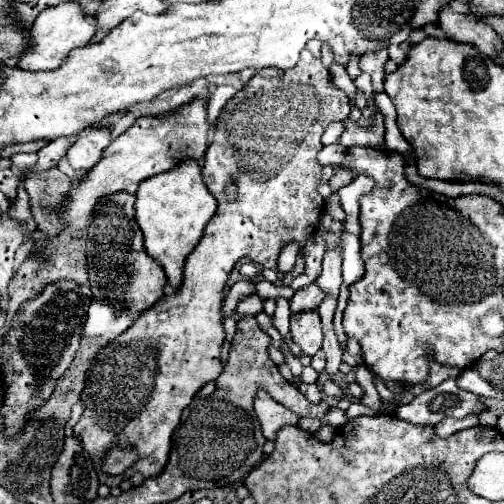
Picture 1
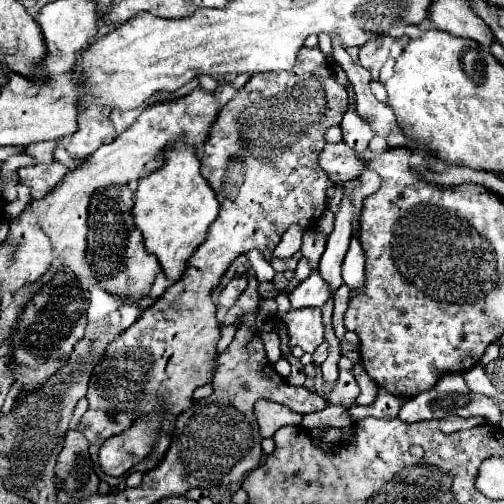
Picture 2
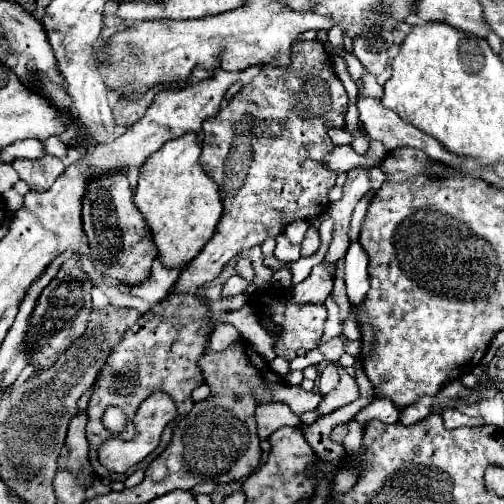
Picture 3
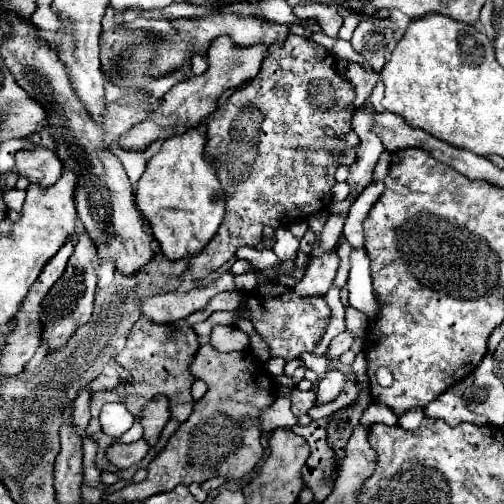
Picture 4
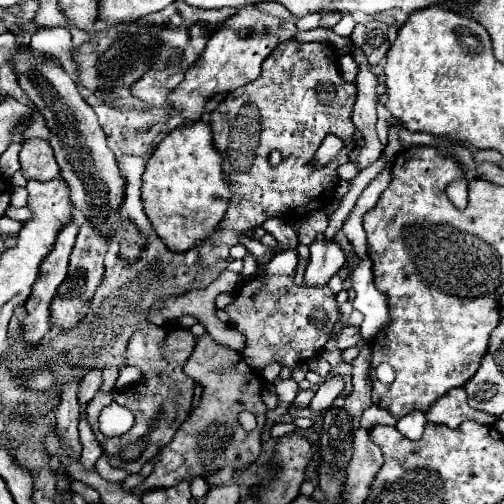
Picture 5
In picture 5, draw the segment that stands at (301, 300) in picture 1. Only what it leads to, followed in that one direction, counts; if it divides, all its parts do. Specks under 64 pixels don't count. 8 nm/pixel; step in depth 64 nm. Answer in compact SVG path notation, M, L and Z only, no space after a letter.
M334 240L314 242L310 246L310 262L306 266L306 284L328 284L328 280L344 266L346 254Z

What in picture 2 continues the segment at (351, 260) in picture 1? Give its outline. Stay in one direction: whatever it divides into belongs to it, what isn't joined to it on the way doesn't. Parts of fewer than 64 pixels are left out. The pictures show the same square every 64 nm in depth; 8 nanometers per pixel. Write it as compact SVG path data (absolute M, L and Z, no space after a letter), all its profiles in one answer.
M352 238L348 254L342 264L342 278L344 278L344 284L350 288L350 292L358 294L364 288L364 280L366 280L364 264L366 264L366 258L364 258L360 240Z

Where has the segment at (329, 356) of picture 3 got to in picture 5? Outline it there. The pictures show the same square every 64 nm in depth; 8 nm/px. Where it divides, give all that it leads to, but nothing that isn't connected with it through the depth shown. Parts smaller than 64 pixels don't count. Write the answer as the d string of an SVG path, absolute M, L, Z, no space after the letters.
M348 326L348 328L342 330L342 334L340 334L340 338L338 338L338 348L340 348L340 350L346 350L346 348L350 348L350 346L356 346L360 340L362 340L360 328Z

